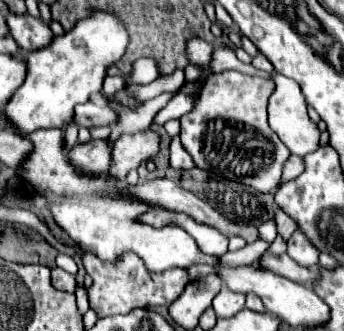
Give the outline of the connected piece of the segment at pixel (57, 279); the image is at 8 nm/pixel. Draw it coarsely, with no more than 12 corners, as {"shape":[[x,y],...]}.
{"shape":[[52,269],[52,285],[60,291],[74,293],[74,275]]}

